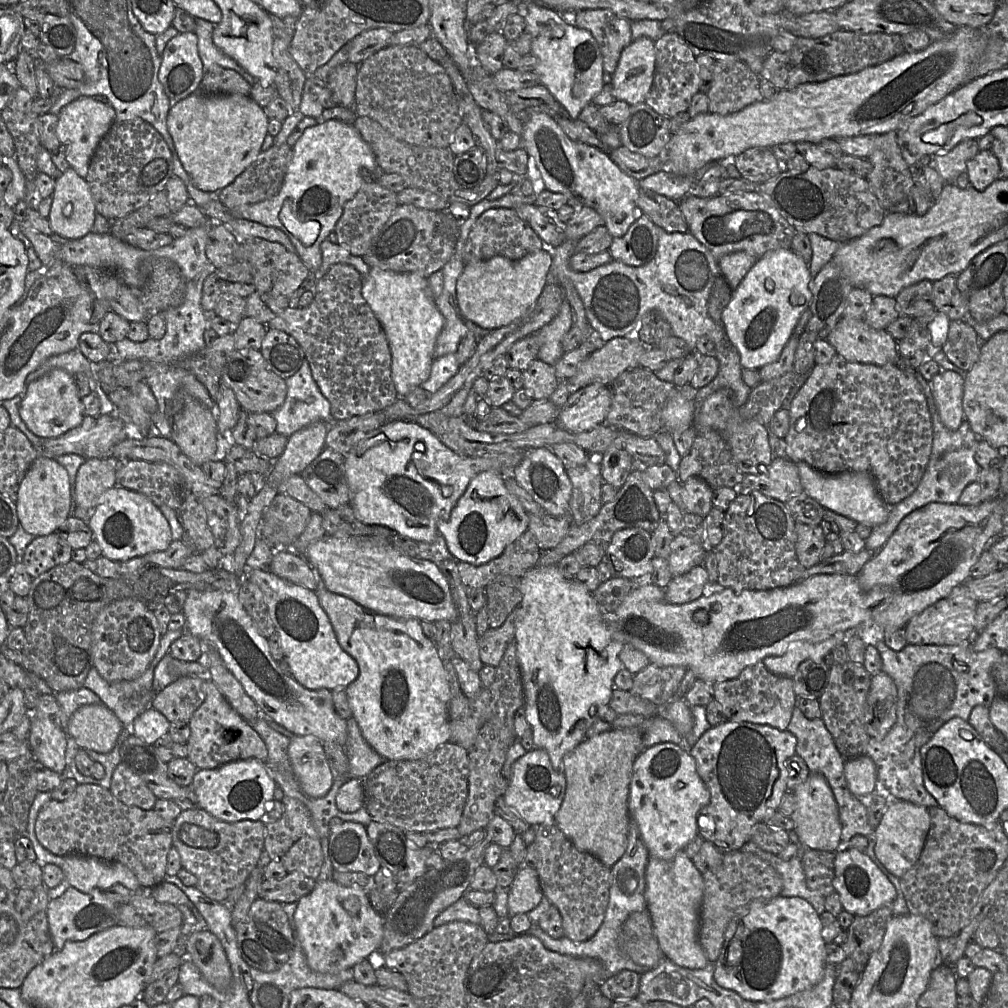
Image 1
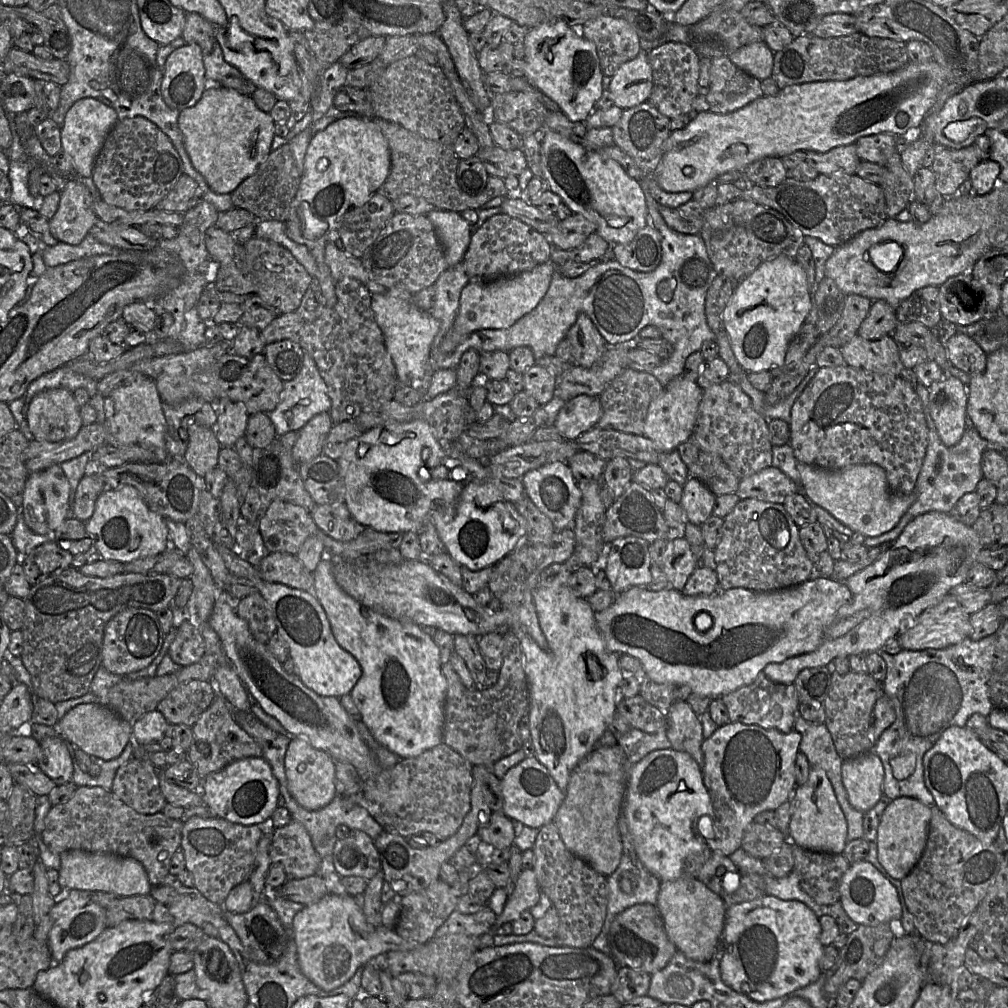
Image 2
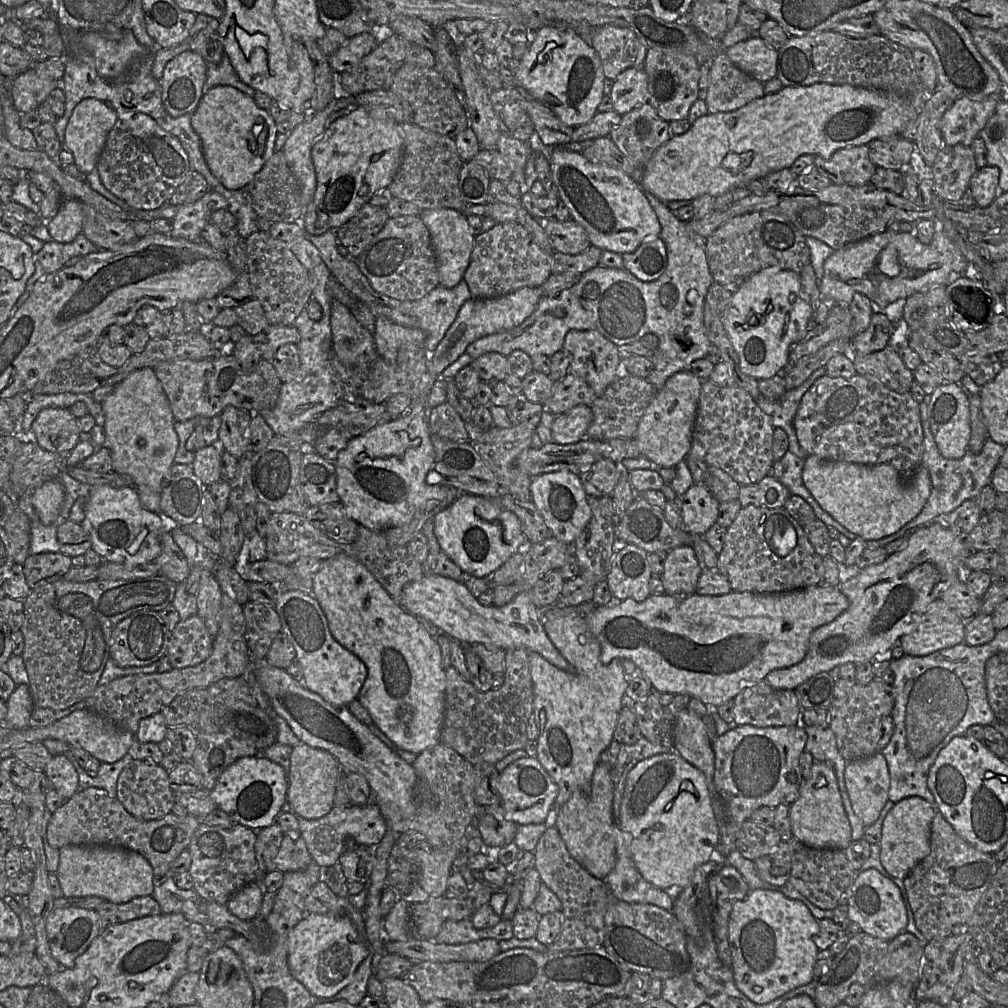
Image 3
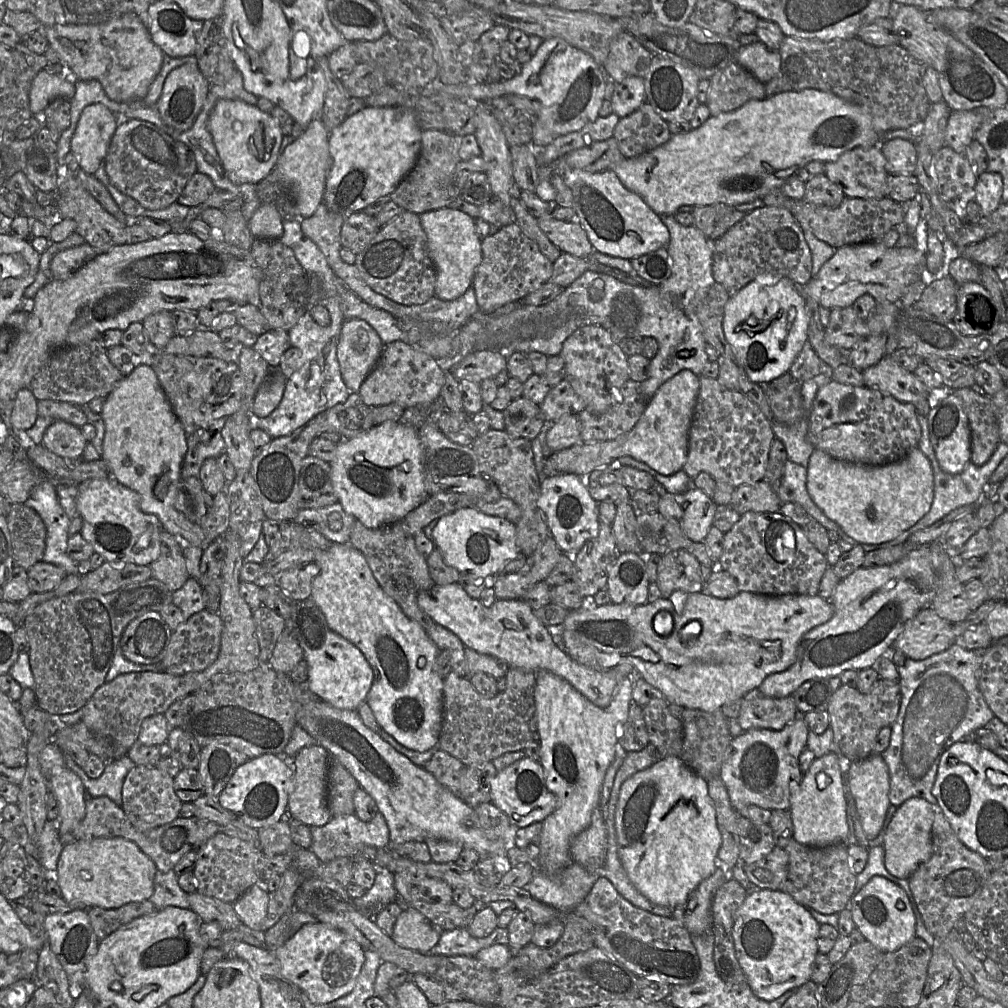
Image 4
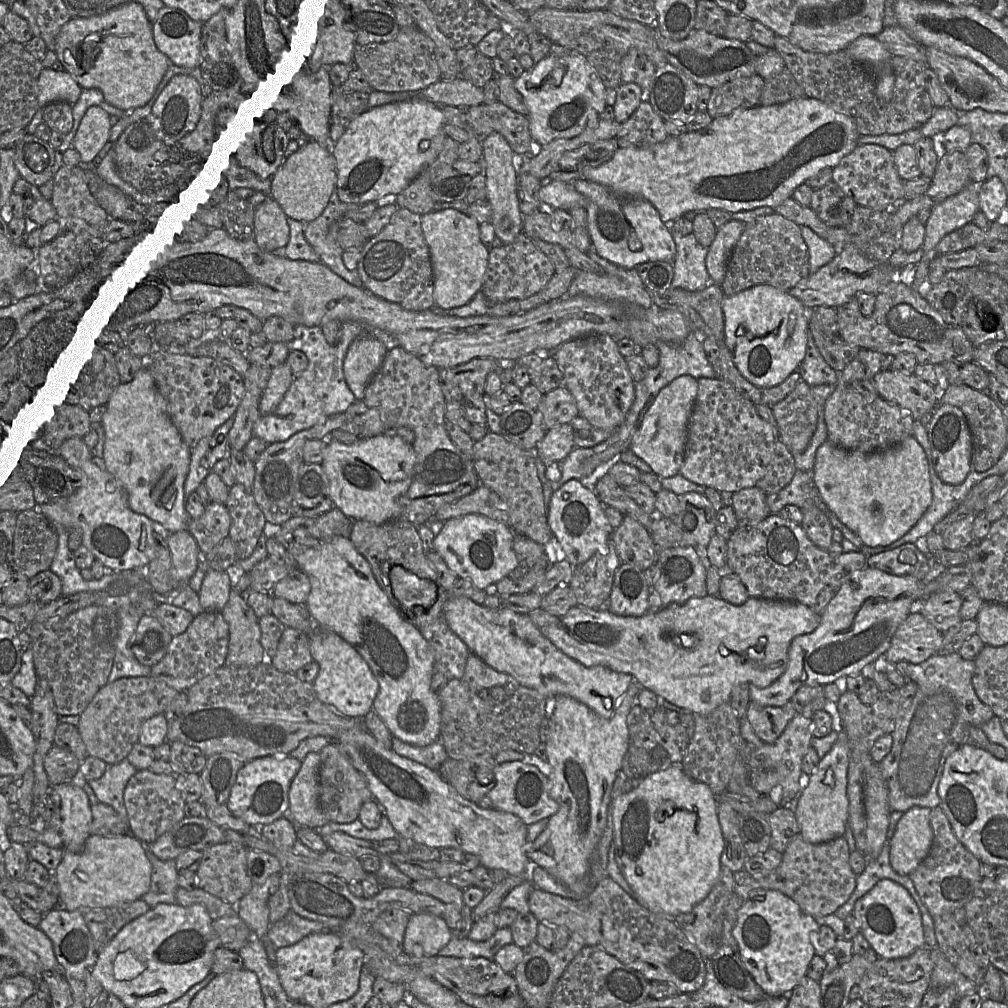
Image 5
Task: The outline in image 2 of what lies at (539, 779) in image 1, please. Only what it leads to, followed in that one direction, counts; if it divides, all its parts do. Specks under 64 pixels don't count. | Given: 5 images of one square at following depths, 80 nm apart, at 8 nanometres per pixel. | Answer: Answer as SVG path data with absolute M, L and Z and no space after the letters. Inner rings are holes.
M526 756L510 768L500 779L503 795L503 813L514 823L539 829L553 822L562 804L565 792L561 791L548 769L534 756Z

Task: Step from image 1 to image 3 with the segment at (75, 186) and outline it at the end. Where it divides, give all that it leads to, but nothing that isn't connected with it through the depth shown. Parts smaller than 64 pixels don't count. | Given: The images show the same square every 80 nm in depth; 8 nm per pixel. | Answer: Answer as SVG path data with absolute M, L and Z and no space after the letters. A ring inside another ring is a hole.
M65 198L57 214L47 221L47 228L54 241L69 243L82 233L83 221L83 203Z

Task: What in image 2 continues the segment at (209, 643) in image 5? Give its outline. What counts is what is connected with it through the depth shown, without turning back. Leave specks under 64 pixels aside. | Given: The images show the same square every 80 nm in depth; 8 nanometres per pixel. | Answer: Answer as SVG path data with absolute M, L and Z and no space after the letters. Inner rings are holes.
M189 621L183 622L168 649L173 662L182 667L189 666L199 662L205 653L205 643L198 629Z

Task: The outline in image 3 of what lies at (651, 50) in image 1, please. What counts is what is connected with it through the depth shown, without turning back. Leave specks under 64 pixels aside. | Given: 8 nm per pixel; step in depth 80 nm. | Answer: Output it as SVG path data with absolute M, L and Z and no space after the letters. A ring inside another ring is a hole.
M631 67L614 80L610 94L613 109L620 115L649 101L648 78L644 67Z

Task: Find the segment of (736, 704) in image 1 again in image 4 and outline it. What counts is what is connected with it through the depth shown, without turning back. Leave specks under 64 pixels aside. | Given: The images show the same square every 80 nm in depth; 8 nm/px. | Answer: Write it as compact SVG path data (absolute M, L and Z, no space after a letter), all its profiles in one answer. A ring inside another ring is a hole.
M757 688L742 698L737 721L744 731L752 729L780 731L799 715L792 695L771 698Z

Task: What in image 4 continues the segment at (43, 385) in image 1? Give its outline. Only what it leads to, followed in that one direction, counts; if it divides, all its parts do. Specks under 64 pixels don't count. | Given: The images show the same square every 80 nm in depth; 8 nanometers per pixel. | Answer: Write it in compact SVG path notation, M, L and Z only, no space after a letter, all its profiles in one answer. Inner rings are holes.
M55 420L46 429L41 444L64 459L80 460L87 442L80 428Z

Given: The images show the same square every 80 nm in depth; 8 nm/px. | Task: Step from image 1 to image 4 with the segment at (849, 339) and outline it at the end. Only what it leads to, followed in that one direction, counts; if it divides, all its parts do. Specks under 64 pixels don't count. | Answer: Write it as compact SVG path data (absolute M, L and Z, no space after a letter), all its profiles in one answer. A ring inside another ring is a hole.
M888 355L861 373L866 386L915 407L930 395L930 390L913 372L898 365Z

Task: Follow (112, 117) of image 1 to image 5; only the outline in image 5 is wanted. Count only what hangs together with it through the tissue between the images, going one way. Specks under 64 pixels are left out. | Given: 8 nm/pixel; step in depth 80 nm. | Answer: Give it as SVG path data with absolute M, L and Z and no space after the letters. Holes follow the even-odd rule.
M91 106L85 113L74 138L74 149L80 154L81 162L92 166L97 155L110 141L112 116L99 106Z

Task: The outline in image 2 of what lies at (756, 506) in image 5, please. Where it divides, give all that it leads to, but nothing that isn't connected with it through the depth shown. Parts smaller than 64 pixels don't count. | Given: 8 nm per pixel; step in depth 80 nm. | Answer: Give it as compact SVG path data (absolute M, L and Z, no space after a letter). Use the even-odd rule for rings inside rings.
M775 466L767 467L740 480L735 492L740 499L756 498L784 504L786 498L799 491L799 486Z

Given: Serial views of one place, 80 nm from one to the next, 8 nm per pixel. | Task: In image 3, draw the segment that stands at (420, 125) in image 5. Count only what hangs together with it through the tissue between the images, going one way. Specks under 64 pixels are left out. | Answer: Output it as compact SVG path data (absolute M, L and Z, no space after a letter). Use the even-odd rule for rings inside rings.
M364 107L327 126L311 149L316 174L312 203L328 216L330 230L337 230L380 190L389 188L403 158L404 140L399 123L374 118Z

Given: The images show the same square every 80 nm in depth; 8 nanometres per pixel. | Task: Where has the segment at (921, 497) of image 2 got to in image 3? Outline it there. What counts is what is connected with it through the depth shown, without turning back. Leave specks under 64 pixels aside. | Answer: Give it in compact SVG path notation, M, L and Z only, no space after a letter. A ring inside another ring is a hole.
M928 396L920 403L919 409L921 424L924 432L924 453L922 458L922 466L926 467L930 473L932 484L930 497L916 518L904 525L900 530L892 535L880 538L878 540L864 540L864 548L865 545L871 546L871 549L885 547L887 544L903 537L906 533L910 533L910 531L915 531L920 527L927 526L935 521L944 519L964 501L976 499L983 487L991 485L993 472L997 465L1000 464L1000 459L1005 452L1006 446L998 444L997 442L994 442L988 438L979 454L973 454L968 450L960 459L944 458L941 455L931 432Z

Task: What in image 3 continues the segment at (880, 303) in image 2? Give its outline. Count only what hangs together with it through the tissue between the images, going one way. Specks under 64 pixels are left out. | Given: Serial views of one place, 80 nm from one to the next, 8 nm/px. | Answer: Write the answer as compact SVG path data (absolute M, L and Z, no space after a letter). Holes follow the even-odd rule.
M876 309L867 329L852 338L851 348L860 355L881 351L889 344L890 336L891 322L882 310Z

